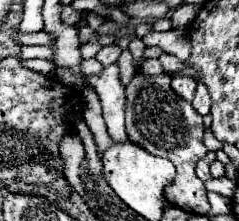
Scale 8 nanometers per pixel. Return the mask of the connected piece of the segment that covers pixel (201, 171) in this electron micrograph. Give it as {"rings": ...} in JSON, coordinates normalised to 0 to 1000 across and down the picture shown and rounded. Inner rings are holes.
{"rings":[[[870,688],[828,742],[820,742],[820,796],[837,805],[837,814],[870,814],[879,805],[879,769],[870,769],[870,742],[879,733],[895,733],[904,724],[904,706],[895,706],[895,688]]]}

